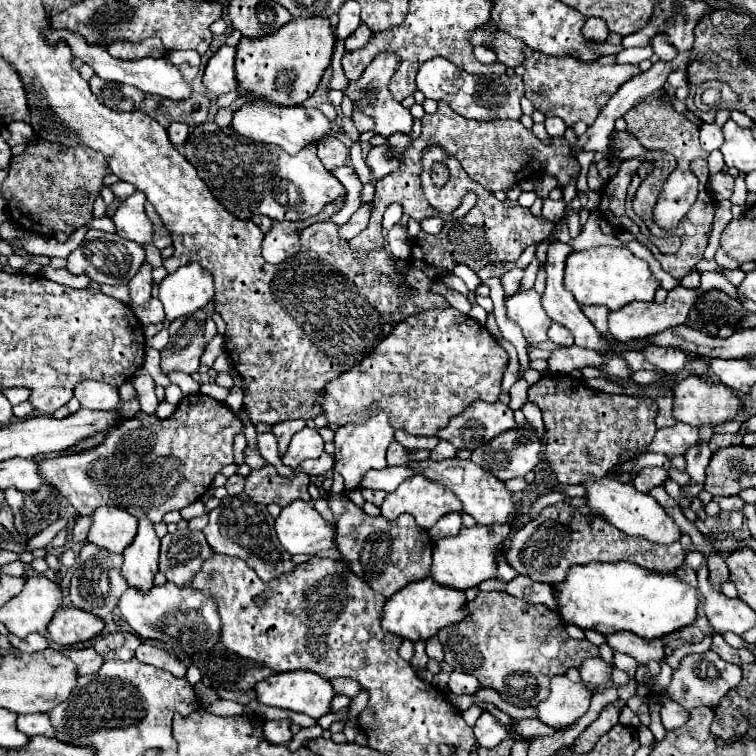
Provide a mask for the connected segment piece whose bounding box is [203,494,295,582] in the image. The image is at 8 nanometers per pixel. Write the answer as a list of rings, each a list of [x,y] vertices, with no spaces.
[[[247,494],[225,496],[217,508],[209,512],[209,524],[205,526],[205,536],[217,554],[227,554],[245,560],[265,582],[295,570],[291,554],[279,544],[273,528],[273,518],[265,504],[255,502]]]

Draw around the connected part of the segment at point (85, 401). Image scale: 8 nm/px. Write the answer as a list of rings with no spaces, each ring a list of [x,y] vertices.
[[[83,380],[75,386],[75,398],[81,408],[89,410],[115,410],[119,406],[119,392],[105,382]]]

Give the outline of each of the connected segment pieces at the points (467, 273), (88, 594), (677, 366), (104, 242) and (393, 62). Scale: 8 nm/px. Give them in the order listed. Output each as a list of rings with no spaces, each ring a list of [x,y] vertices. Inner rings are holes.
[[[457,266],[457,268],[453,270],[453,274],[455,274],[455,276],[459,276],[459,278],[465,282],[465,286],[467,286],[469,290],[475,290],[475,288],[477,288],[477,284],[481,284],[481,280],[477,278],[477,274],[475,274],[475,272],[471,272],[469,268]]]
[[[91,542],[85,544],[73,566],[73,576],[71,576],[71,586],[69,586],[71,604],[79,610],[91,612],[97,618],[105,618],[107,614],[111,614],[121,594],[127,590],[127,582],[121,576],[121,564],[123,564],[123,556],[111,554]]]
[[[645,346],[643,354],[649,364],[657,366],[663,372],[679,372],[687,364],[687,354],[677,348],[659,348],[659,346]]]
[[[89,230],[85,240],[83,240],[83,248],[79,246],[67,258],[67,270],[71,274],[85,274],[93,282],[99,282],[99,284],[119,286],[119,284],[129,284],[143,262],[145,262],[145,250],[143,250],[141,244],[125,240],[119,234],[107,234],[107,232],[101,232],[101,230]]]
[[[381,52],[379,56],[373,58],[373,62],[365,68],[363,76],[359,78],[359,82],[349,84],[349,88],[345,90],[345,94],[353,100],[355,108],[359,108],[361,112],[365,112],[367,116],[371,116],[375,120],[375,132],[381,136],[393,136],[393,134],[409,134],[411,126],[413,126],[413,116],[407,108],[403,108],[399,102],[391,100],[391,92],[387,92],[387,84],[391,80],[391,76],[395,74],[395,70],[399,68],[399,56],[393,52]]]

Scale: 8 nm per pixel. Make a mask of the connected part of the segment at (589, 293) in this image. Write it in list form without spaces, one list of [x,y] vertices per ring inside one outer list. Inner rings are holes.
[[[597,246],[591,250],[571,252],[565,266],[565,288],[581,306],[607,306],[619,310],[633,300],[653,300],[659,282],[653,278],[647,262],[633,256],[623,246]]]

